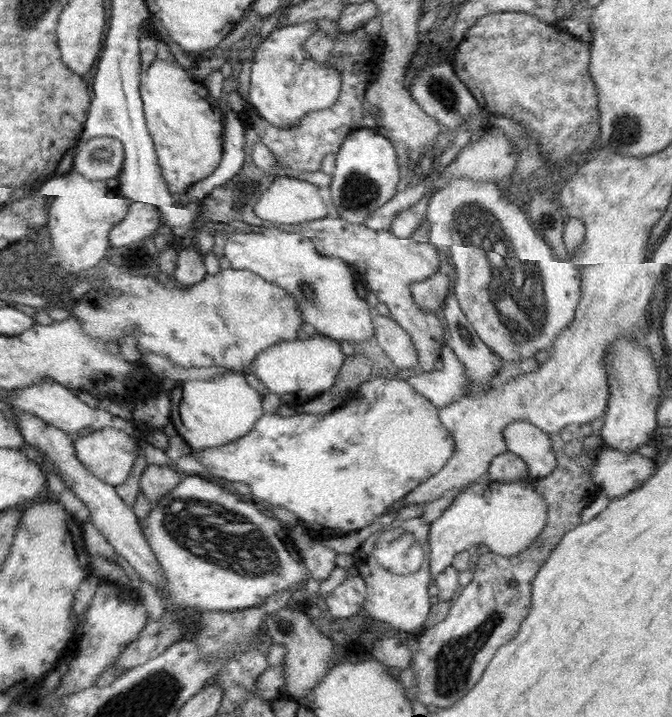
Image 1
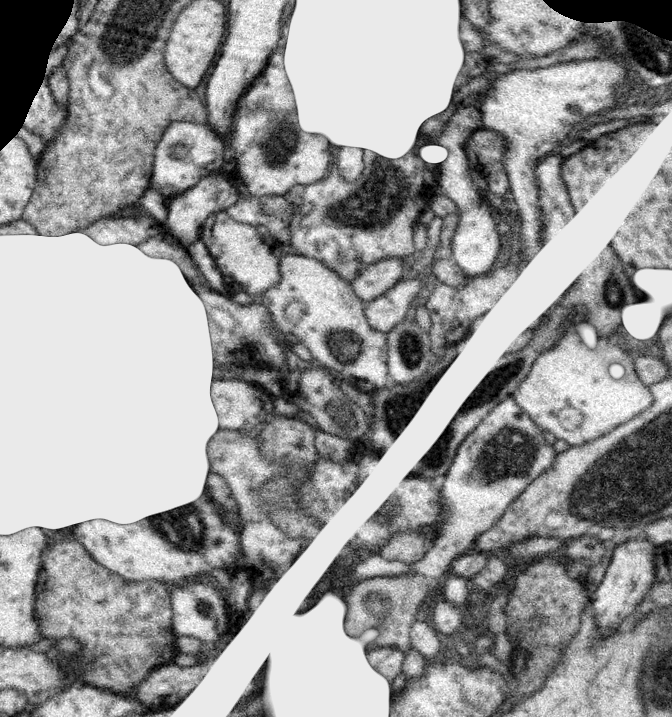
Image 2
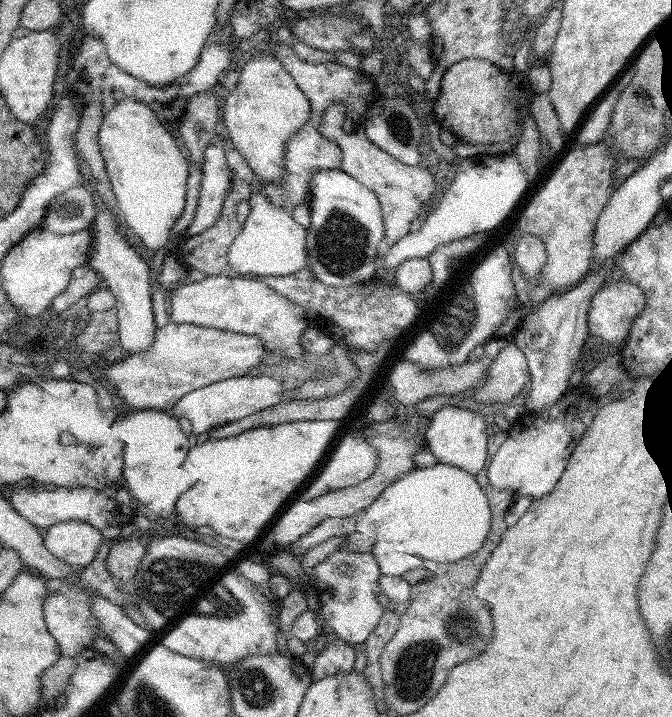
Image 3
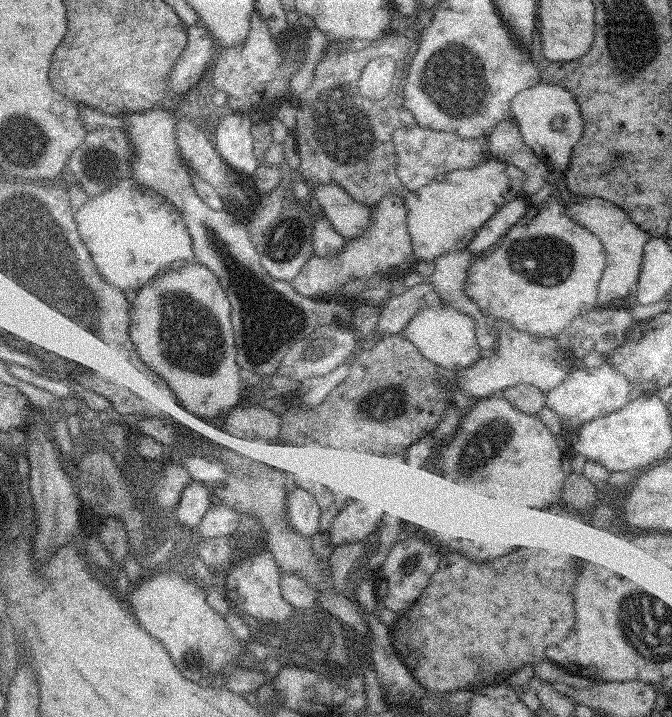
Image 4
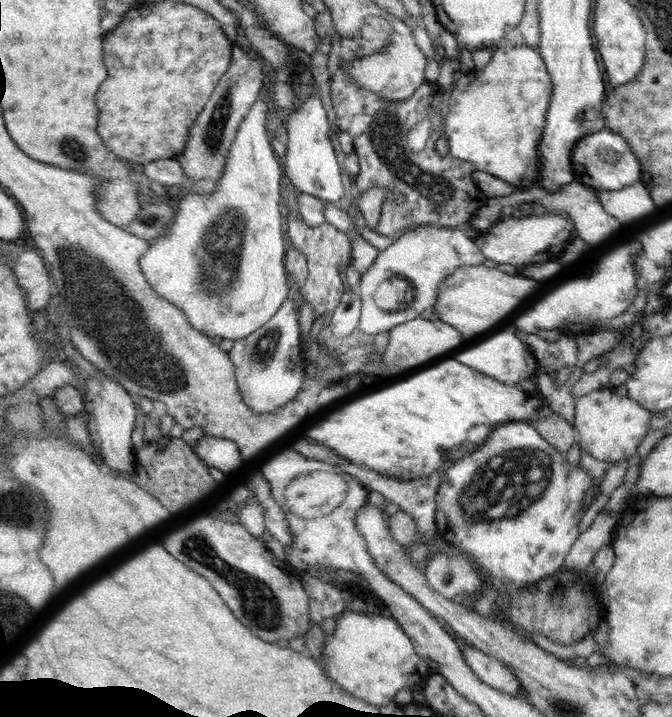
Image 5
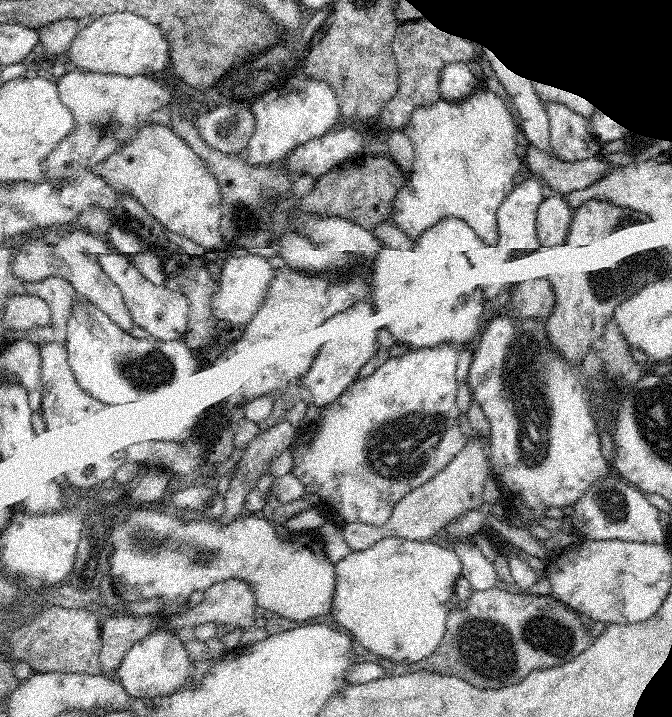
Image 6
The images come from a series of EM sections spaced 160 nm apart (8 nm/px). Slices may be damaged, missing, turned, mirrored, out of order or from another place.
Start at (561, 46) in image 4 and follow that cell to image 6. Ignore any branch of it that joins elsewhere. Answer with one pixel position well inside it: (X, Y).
(122, 44)

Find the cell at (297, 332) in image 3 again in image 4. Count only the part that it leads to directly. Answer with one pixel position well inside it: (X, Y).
(385, 250)

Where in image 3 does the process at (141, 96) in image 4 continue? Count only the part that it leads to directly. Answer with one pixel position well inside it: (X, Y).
(487, 107)

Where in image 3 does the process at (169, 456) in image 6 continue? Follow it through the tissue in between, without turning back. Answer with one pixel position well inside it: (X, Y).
(402, 190)

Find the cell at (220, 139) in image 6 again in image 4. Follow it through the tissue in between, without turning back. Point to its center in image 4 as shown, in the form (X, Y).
(549, 122)

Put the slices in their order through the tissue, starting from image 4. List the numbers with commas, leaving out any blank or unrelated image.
4, 2, 5, 1, 3, 6

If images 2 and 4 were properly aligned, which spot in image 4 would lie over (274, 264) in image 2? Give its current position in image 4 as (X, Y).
(423, 207)

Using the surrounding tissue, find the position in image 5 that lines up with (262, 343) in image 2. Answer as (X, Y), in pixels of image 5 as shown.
(480, 316)

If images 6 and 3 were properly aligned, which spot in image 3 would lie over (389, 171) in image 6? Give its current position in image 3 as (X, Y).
(70, 365)

